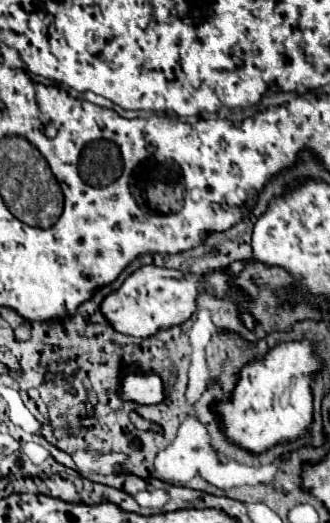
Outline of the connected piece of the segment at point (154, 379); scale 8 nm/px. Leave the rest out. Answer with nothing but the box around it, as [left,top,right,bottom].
[121,369,165,405]

